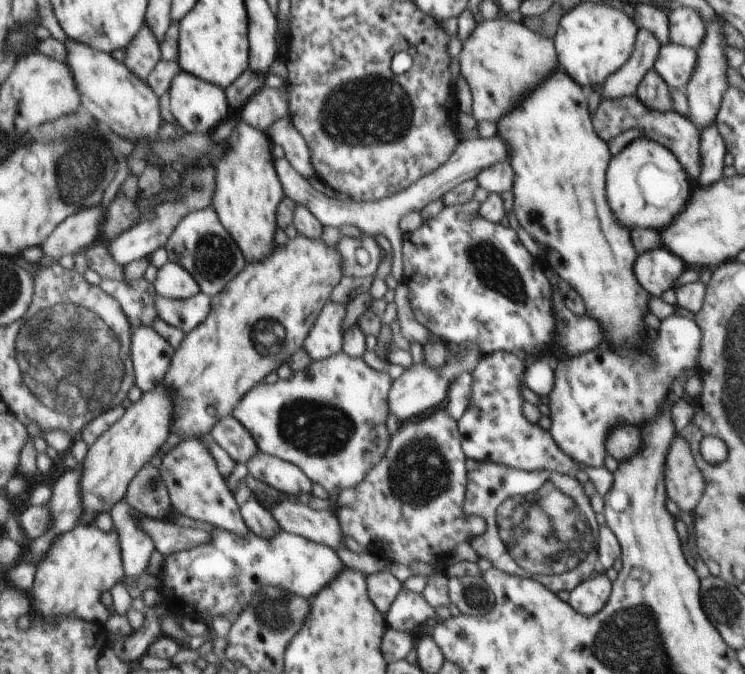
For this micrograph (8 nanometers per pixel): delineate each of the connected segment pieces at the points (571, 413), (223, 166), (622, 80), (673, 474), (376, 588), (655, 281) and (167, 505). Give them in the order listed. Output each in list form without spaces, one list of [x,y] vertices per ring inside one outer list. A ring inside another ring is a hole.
[[[671,315],[660,326],[658,338],[648,340],[648,346],[644,352],[636,350],[610,350],[606,348],[594,348],[586,354],[570,356],[556,362],[555,385],[549,394],[551,409],[550,434],[558,443],[558,446],[578,463],[584,466],[604,467],[606,458],[606,439],[613,426],[620,423],[630,423],[640,428],[642,422],[654,418],[658,412],[662,400],[666,398],[666,392],[670,388],[670,382],[680,376],[686,369],[697,368],[697,358],[701,347],[702,331],[698,323],[686,316]]]
[[[242,120],[236,127],[227,127],[229,130],[229,150],[215,164],[216,190],[211,206],[217,211],[218,218],[237,243],[246,262],[257,263],[276,248],[276,207],[285,194],[272,162],[272,144],[268,136]]]
[[[647,30],[637,32],[634,52],[621,69],[613,72],[601,85],[601,96],[604,99],[634,97],[644,75],[654,69],[660,50],[659,40]]]
[[[679,434],[666,457],[665,487],[668,498],[676,502],[679,510],[689,513],[694,512],[707,487],[690,445]]]
[[[386,570],[372,573],[367,577],[368,596],[383,615],[388,612],[402,589],[403,583]]]
[[[664,246],[638,256],[634,272],[644,290],[652,296],[662,296],[666,290],[676,290],[676,280],[686,271],[685,262]]]
[[[150,461],[129,482],[126,500],[140,514],[156,520],[162,520],[172,506],[159,468],[154,467]]]

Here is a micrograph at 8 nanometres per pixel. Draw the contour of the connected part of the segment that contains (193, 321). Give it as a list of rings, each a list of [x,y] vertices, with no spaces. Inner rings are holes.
[[[200,292],[184,300],[167,299],[158,295],[155,305],[160,319],[180,328],[187,335],[207,320],[213,302],[210,295]]]

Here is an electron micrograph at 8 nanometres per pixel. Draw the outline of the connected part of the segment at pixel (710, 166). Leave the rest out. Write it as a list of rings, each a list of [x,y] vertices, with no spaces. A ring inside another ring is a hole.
[[[715,122],[700,131],[701,147],[699,149],[702,166],[698,182],[700,187],[707,187],[723,177],[724,158],[728,150]]]

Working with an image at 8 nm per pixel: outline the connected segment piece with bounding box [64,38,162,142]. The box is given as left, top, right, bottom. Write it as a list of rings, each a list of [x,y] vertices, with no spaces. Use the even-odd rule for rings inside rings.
[[[70,38],[64,44],[68,54],[66,64],[73,72],[82,105],[97,122],[129,141],[156,139],[158,130],[162,126],[160,100],[145,79],[135,75],[124,62],[115,60],[108,53],[72,41]]]

